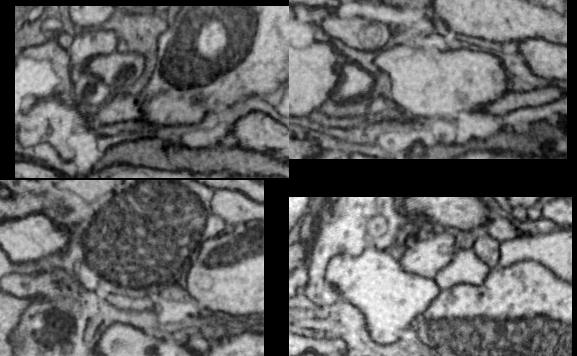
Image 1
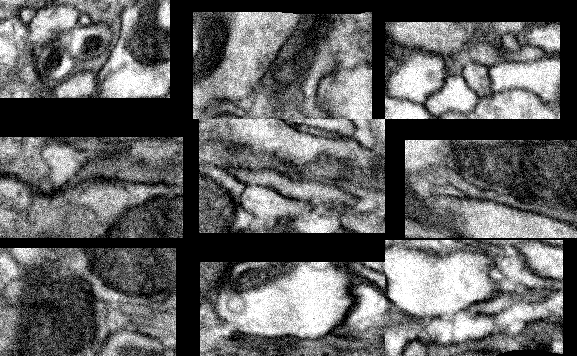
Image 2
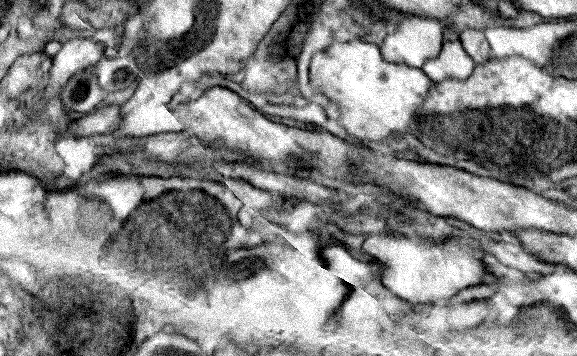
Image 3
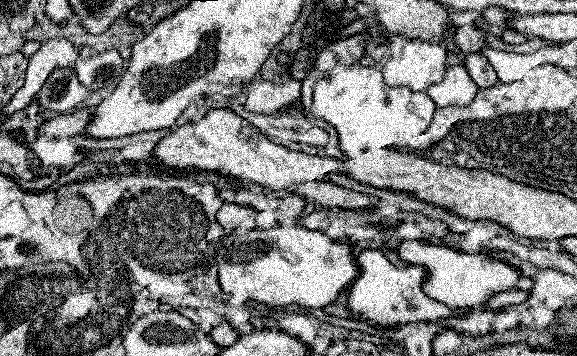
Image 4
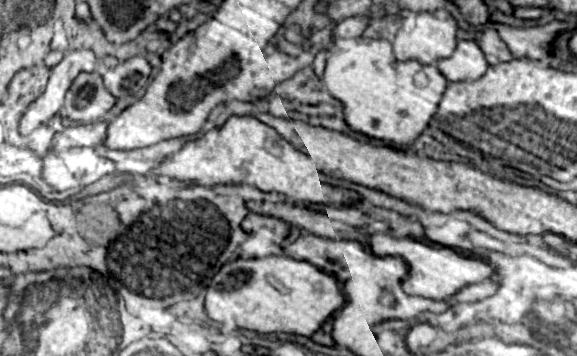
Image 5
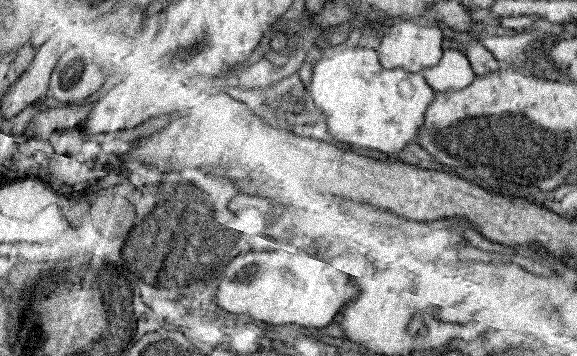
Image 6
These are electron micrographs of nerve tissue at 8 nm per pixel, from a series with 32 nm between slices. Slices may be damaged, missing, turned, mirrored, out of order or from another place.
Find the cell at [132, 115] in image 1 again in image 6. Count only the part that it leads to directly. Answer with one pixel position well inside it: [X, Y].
[52, 120]

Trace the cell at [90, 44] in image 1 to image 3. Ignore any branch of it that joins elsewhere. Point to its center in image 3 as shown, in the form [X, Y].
[77, 56]

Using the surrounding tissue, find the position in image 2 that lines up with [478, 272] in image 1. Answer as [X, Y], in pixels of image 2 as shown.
[467, 98]

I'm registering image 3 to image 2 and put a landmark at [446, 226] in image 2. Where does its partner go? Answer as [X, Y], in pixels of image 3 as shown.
[406, 191]

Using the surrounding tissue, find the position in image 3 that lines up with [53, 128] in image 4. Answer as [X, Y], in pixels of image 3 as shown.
[74, 130]

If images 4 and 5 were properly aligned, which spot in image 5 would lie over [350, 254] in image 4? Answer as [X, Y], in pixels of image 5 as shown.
[340, 281]

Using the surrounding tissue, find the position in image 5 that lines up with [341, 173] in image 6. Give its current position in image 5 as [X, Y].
[356, 163]

